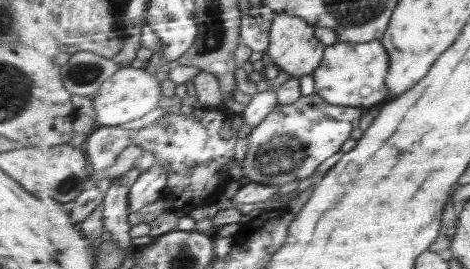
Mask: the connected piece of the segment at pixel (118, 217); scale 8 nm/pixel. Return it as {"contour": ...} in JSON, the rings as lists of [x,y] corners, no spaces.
{"contour":[[[122,176],[114,178],[114,184],[102,206],[105,230],[111,233],[111,240],[117,241],[121,249],[129,249],[133,244],[133,225],[129,223],[129,194],[132,188],[122,183]]]}

